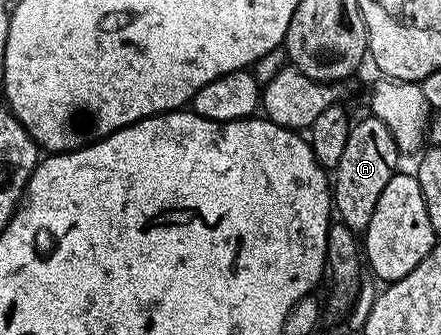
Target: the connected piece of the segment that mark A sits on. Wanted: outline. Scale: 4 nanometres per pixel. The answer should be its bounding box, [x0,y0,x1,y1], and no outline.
[332,115,400,233]

